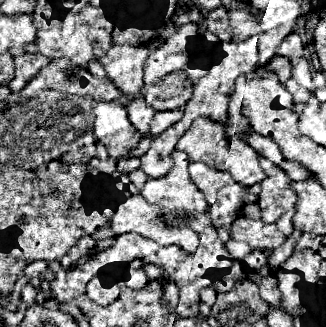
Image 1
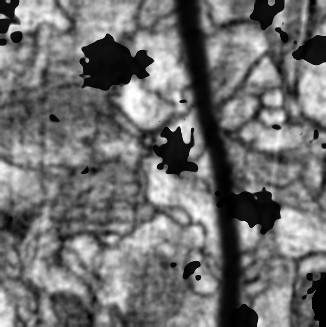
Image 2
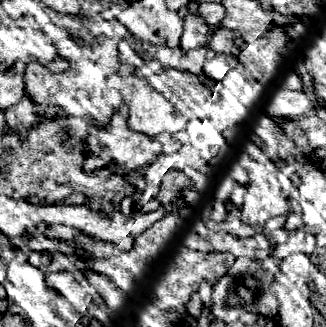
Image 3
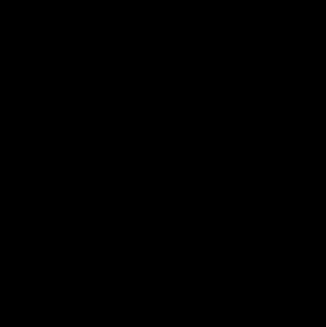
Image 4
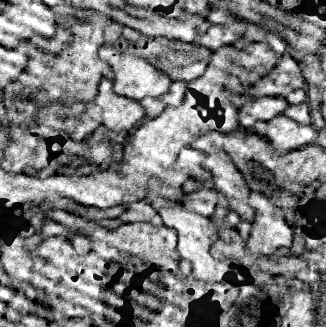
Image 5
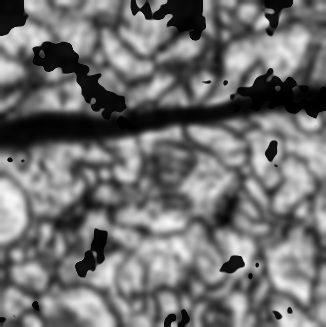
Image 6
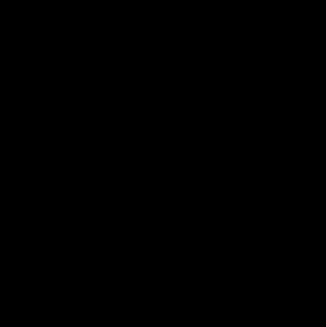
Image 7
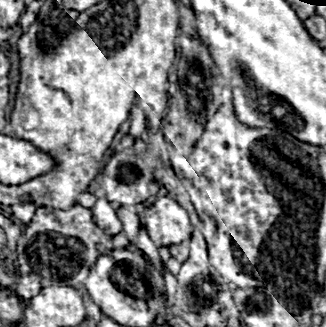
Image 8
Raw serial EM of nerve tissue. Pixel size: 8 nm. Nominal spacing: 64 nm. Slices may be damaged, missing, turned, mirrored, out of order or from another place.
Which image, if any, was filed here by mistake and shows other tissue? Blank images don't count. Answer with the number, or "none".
8

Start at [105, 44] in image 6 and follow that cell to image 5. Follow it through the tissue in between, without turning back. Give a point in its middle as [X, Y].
[134, 77]

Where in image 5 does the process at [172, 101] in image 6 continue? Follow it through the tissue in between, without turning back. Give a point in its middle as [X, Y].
[183, 61]

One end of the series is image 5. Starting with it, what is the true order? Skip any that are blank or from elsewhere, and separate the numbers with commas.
5, 3, 2, 1, 6

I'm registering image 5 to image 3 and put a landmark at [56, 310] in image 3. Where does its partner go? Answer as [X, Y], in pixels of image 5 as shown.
[45, 277]

